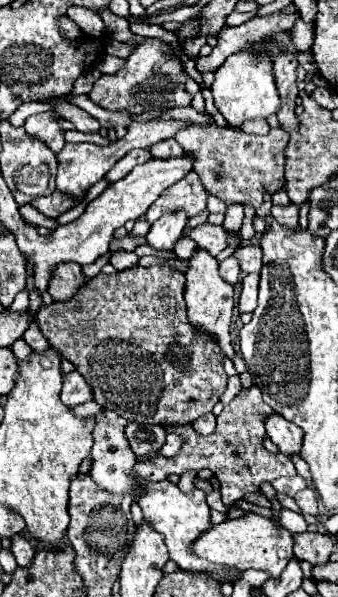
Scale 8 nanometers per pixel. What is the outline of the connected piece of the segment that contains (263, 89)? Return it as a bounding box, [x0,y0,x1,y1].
[211,40,281,128]

